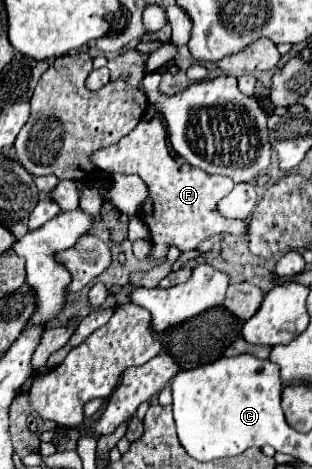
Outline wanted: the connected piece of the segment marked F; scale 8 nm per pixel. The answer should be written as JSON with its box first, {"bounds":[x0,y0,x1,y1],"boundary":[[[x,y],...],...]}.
{"bounds":[91,117,243,259],"boundary":[[[155,117],[151,121],[141,121],[129,135],[125,135],[115,145],[103,147],[91,155],[91,163],[107,173],[137,173],[147,181],[149,187],[149,209],[141,209],[141,219],[153,235],[151,257],[159,259],[167,255],[167,245],[175,245],[181,251],[195,249],[201,241],[215,233],[243,233],[243,221],[225,219],[217,211],[217,201],[221,201],[235,183],[229,177],[207,175],[205,171],[191,167],[189,163],[179,163],[171,157],[167,147],[165,125]]]}

